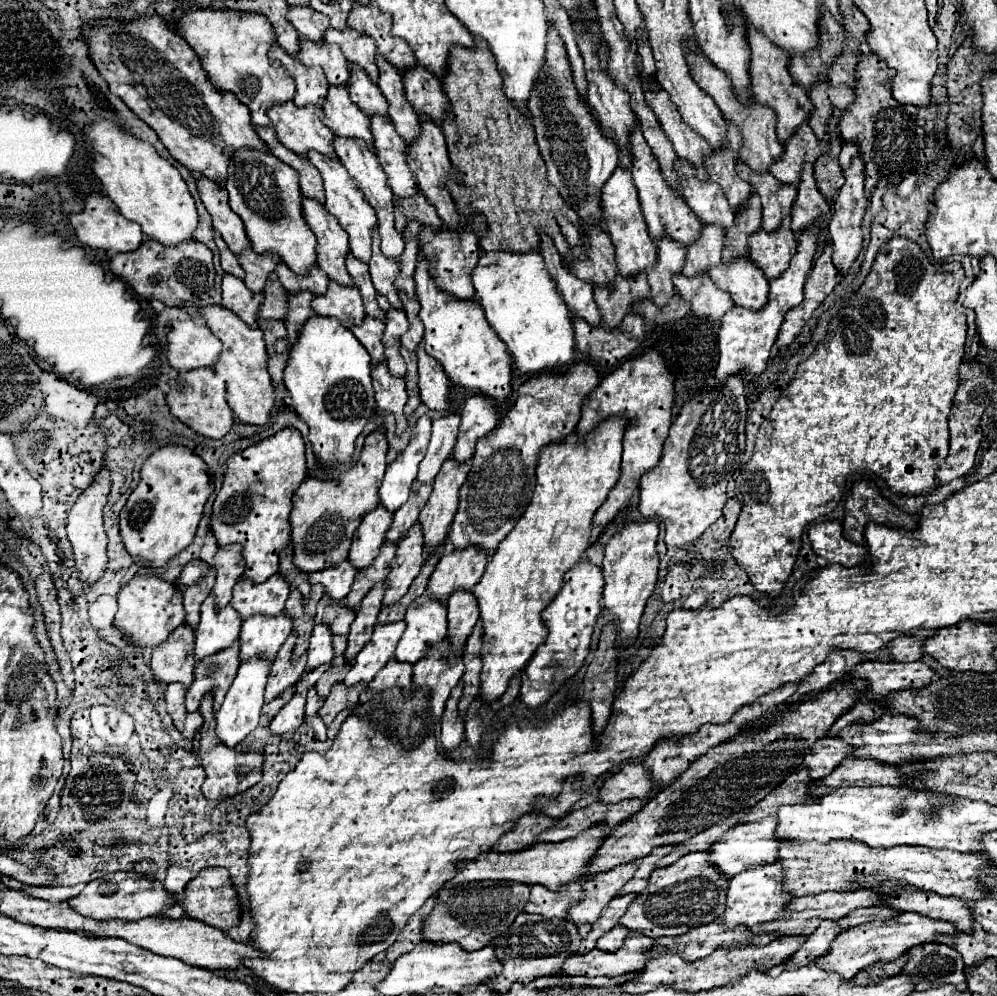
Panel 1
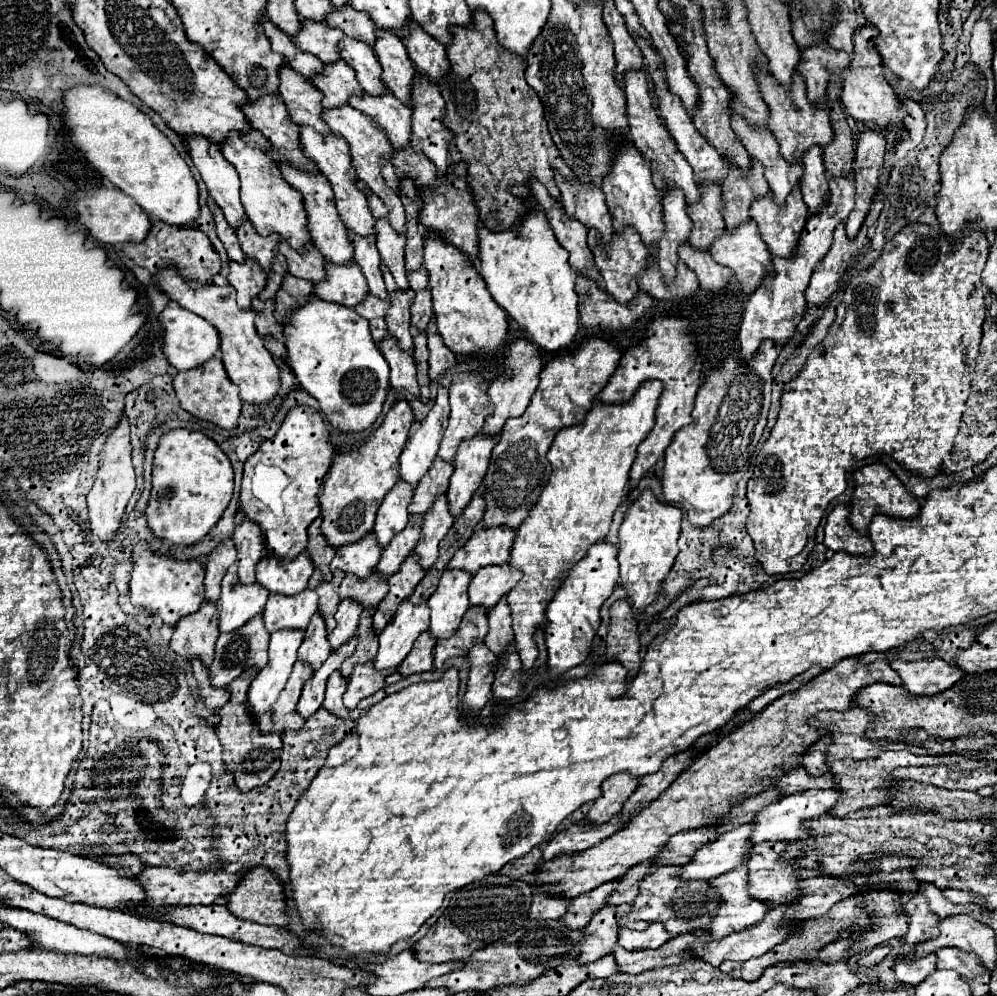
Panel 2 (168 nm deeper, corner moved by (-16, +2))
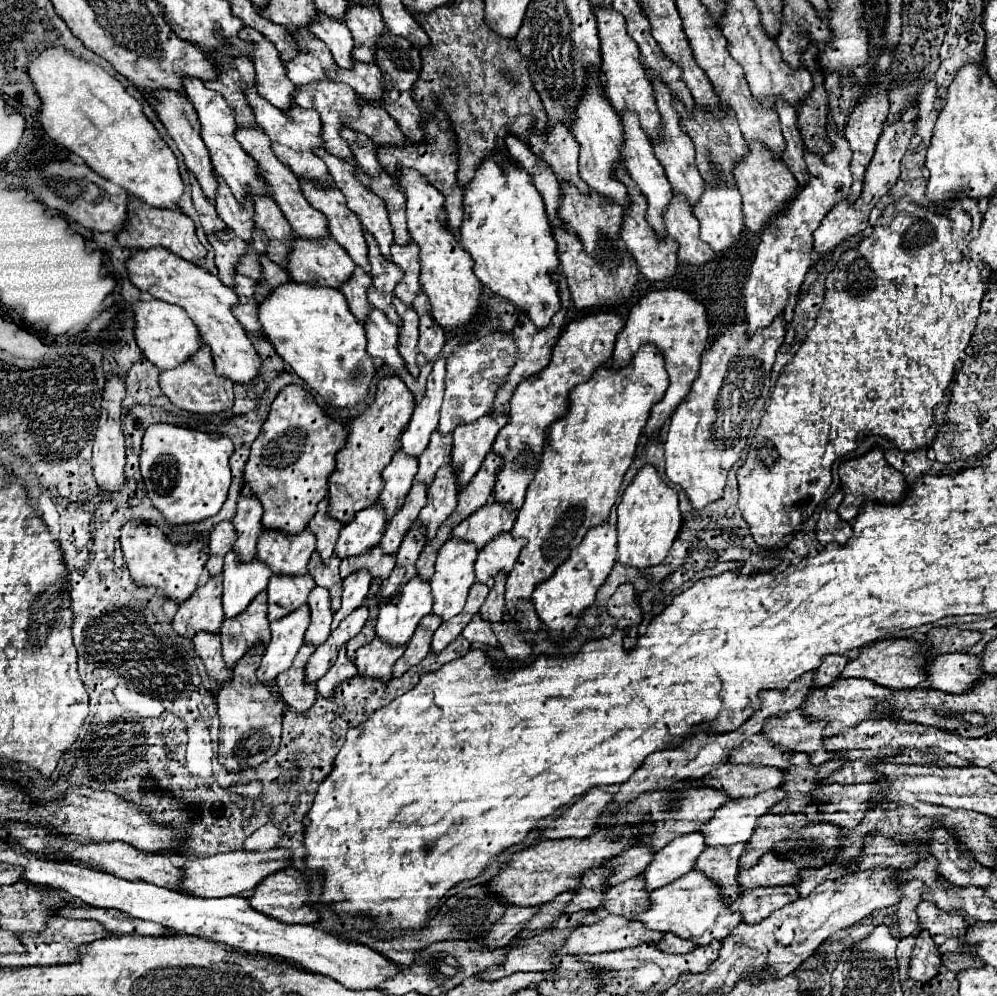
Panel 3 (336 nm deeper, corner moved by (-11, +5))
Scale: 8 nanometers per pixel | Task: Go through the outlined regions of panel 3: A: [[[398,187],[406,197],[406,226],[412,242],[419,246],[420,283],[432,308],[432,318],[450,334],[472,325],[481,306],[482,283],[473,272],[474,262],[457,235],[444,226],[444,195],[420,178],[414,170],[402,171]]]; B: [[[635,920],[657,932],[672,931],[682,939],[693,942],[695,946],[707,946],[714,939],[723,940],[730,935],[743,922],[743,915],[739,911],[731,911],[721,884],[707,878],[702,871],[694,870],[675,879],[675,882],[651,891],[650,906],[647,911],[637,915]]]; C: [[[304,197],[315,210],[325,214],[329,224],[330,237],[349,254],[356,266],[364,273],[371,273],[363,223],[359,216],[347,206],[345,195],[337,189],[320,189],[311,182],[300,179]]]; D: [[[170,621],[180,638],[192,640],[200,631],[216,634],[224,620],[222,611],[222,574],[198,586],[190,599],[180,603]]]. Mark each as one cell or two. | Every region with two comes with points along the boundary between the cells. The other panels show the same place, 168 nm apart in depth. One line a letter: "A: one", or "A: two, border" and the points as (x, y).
A: one
B: one
C: one
D: one

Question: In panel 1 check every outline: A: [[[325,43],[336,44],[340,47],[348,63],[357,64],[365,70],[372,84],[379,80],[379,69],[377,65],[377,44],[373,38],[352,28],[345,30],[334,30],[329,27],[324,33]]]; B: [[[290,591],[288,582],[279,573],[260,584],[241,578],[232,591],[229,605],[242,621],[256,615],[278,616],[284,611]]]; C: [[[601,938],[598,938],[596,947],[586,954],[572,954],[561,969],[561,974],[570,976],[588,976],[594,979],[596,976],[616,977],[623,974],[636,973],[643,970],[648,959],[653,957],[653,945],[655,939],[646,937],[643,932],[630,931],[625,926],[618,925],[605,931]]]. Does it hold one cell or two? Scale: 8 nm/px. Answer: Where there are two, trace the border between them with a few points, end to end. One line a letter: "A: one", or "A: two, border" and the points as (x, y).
A: one
B: one
C: two, border (631, 931), (622, 941), (622, 944), (613, 951), (595, 948)

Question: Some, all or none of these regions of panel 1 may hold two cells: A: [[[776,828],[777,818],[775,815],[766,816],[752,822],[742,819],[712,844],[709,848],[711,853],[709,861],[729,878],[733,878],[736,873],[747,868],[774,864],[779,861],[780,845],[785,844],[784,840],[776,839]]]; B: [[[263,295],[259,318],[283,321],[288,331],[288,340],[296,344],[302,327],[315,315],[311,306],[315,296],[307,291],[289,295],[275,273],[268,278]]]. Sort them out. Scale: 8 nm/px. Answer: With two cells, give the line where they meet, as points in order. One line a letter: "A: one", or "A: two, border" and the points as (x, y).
A: one
B: two, border (289, 295), (287, 297), (288, 307), (283, 321)

